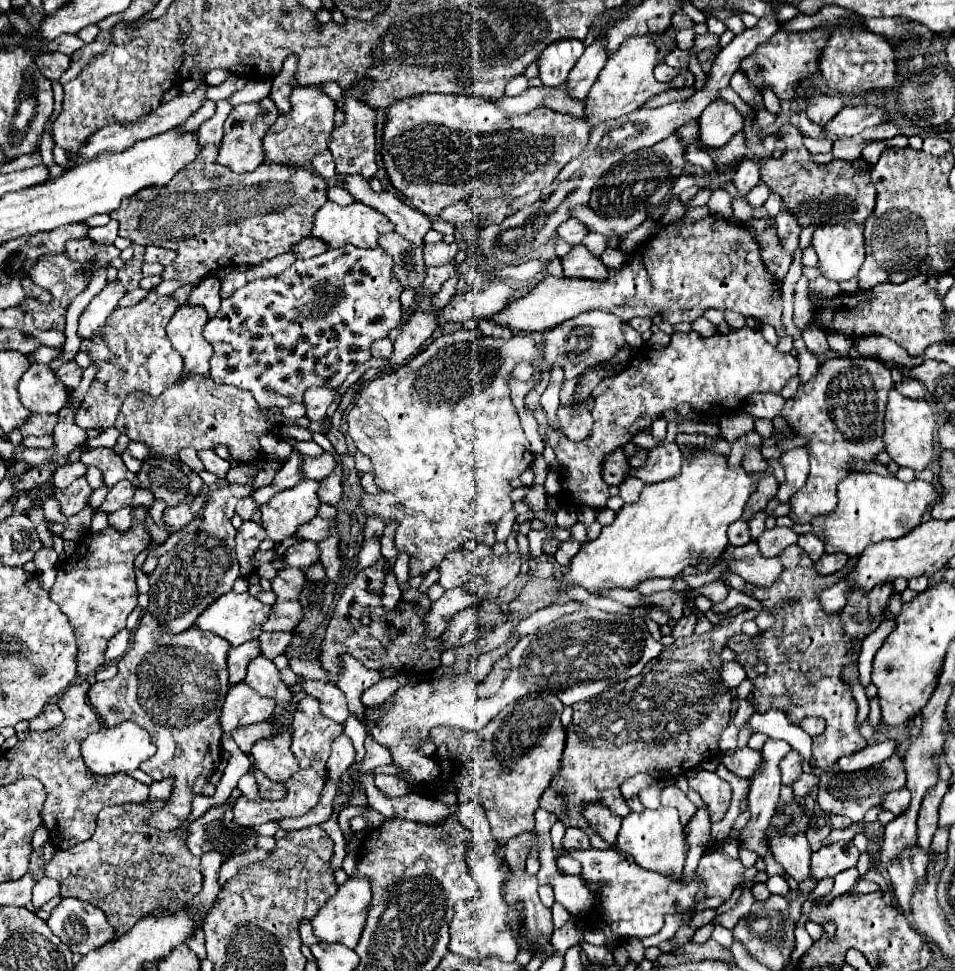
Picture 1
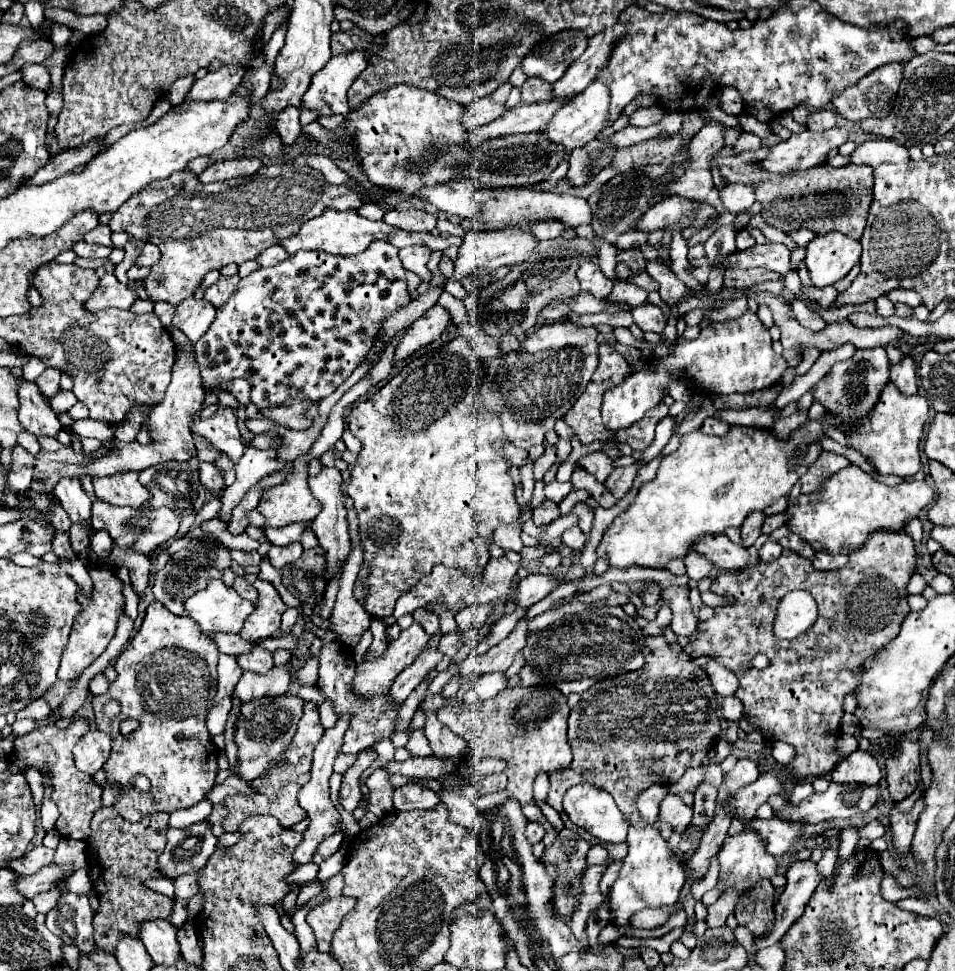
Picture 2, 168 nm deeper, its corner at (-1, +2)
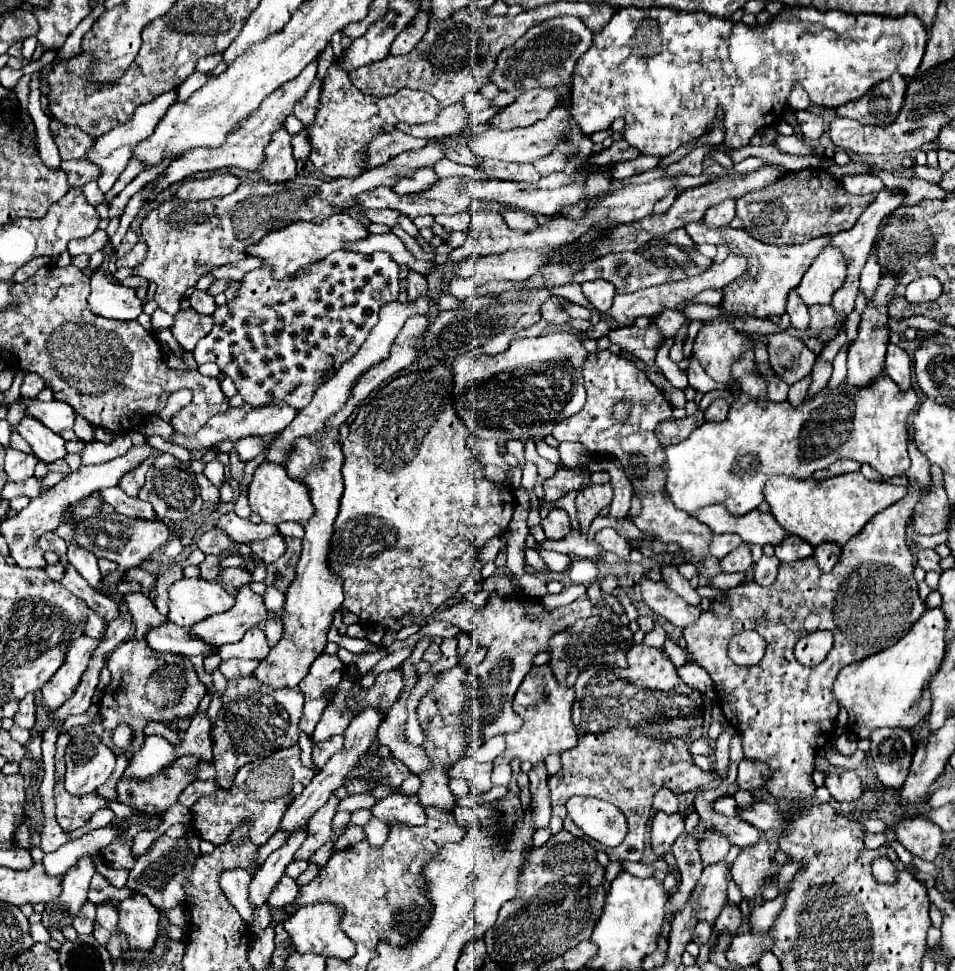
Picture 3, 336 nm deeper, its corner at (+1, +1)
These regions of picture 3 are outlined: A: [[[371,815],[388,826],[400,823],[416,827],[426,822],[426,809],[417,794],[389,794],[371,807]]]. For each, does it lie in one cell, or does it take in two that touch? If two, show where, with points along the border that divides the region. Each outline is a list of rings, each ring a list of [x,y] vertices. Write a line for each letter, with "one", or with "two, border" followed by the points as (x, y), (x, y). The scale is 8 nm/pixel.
A: one

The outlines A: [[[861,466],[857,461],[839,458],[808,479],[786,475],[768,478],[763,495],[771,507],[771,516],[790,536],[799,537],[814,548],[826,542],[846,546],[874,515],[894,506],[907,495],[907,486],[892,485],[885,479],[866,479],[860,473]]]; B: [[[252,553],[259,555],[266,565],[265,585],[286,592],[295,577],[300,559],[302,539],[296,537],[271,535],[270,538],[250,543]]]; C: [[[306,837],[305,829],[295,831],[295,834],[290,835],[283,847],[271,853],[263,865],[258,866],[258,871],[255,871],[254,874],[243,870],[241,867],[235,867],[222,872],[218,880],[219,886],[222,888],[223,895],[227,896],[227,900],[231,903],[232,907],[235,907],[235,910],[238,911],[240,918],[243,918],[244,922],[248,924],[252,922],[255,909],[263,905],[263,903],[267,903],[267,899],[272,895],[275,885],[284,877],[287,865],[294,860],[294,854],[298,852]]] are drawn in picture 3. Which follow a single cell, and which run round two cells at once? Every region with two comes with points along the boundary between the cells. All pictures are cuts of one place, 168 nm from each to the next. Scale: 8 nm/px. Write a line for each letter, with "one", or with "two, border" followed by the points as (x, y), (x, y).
A: two, border (859, 472), (846, 472), (822, 479), (811, 477)
B: two, border (284, 536), (285, 549), (274, 561), (267, 564)
C: two, border (252, 874), (247, 888), (247, 895), (249, 902), (255, 908)

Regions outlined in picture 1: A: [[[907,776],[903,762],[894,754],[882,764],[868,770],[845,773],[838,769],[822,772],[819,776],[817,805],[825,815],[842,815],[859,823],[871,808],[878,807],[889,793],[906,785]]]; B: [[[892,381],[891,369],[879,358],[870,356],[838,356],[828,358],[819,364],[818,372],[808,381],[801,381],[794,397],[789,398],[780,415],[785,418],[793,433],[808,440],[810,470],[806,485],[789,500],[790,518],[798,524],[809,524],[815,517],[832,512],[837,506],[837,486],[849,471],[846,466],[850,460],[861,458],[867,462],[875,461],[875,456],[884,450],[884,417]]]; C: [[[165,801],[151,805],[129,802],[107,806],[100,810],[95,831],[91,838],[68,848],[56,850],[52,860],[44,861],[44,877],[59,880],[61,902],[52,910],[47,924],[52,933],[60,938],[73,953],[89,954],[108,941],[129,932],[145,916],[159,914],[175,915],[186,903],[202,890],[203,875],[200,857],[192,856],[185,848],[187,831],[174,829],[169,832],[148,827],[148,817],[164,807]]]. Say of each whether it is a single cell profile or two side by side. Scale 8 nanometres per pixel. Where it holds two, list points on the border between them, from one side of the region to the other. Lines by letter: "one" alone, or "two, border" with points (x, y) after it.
A: one
B: one
C: two, border (61, 899), (63, 897), (76, 897), (85, 899), (95, 905), (113, 929), (114, 938)

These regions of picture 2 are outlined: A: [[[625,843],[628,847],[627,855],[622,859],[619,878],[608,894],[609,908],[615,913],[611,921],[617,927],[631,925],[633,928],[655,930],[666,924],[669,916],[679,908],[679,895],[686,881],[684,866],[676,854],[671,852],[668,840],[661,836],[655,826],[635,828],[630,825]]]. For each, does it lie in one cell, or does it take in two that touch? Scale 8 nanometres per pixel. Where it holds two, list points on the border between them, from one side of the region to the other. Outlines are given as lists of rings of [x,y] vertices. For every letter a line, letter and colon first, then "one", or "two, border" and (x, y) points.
A: two, border (678, 901), (666, 904), (663, 907), (649, 906), (640, 909), (629, 918), (630, 924)

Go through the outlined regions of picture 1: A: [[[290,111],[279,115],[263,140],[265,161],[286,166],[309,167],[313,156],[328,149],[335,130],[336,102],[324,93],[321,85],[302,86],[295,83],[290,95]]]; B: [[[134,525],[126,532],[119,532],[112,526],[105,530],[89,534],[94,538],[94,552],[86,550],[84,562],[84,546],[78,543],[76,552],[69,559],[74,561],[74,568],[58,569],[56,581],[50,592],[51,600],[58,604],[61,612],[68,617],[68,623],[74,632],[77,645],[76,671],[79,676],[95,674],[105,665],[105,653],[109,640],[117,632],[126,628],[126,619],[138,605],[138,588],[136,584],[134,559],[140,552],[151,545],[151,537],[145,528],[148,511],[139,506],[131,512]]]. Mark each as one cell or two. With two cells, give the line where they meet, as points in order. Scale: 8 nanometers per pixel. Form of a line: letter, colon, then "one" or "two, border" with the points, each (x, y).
A: one
B: one

